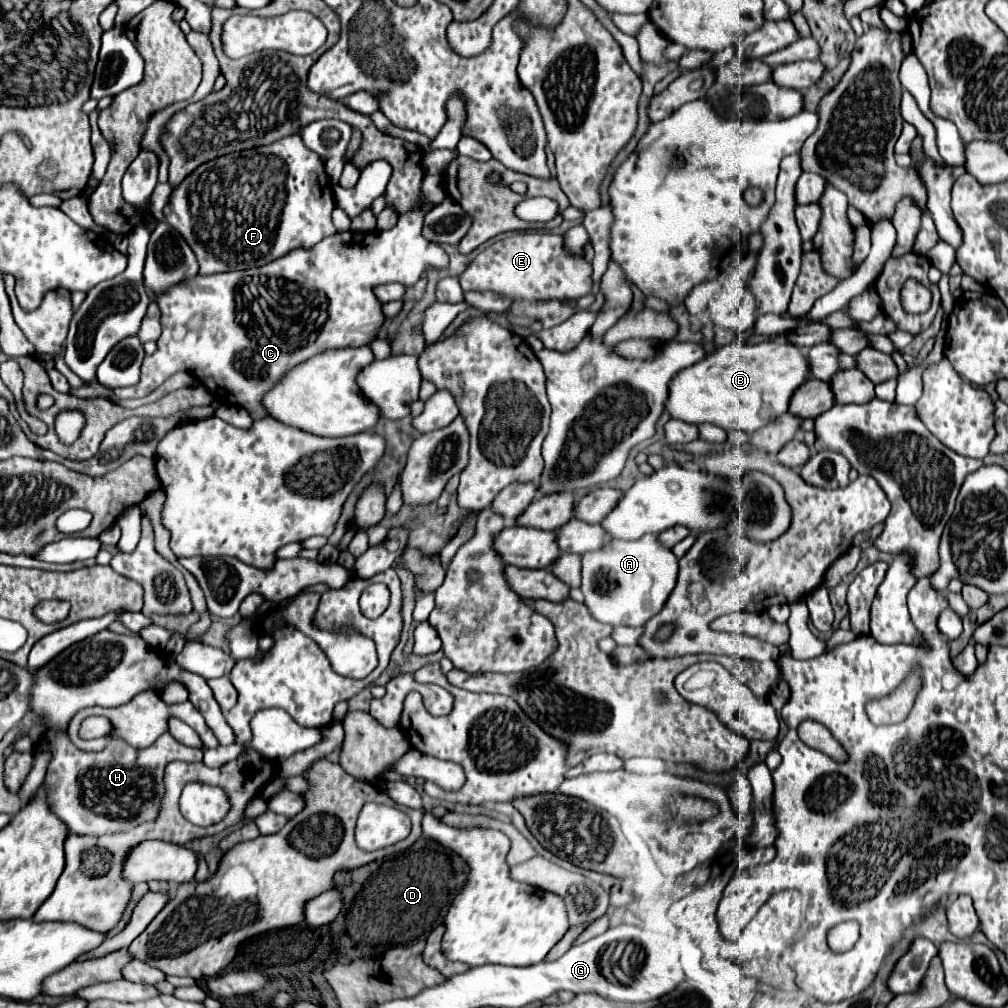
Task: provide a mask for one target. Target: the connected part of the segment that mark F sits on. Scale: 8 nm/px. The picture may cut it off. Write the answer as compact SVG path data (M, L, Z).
M297 133L287 135L271 145L243 149L199 165L195 173L189 173L183 183L171 191L169 201L163 207L163 221L179 231L187 245L191 245L199 261L199 275L261 267L297 247L311 249L323 237L337 233L331 223L335 205L333 189L331 185L323 185L319 177L327 177L323 159L317 153L311 153Z

